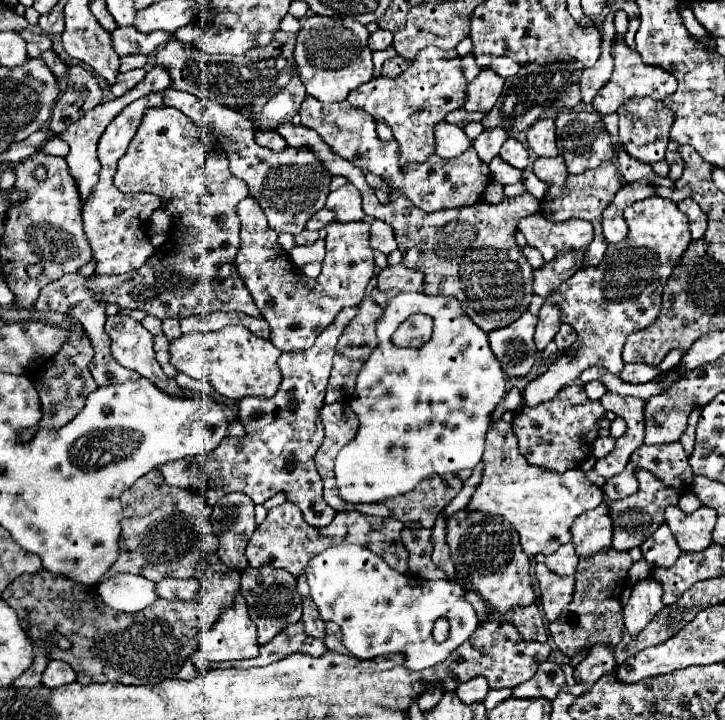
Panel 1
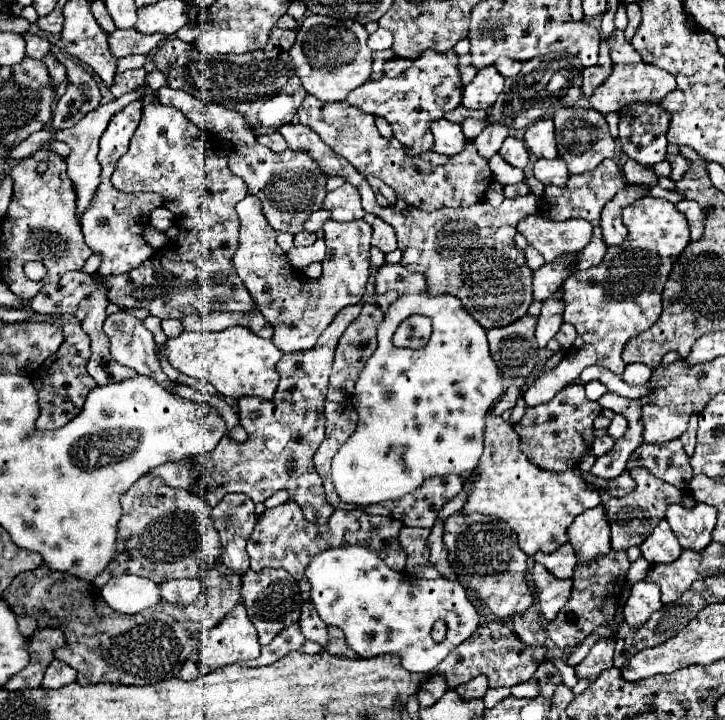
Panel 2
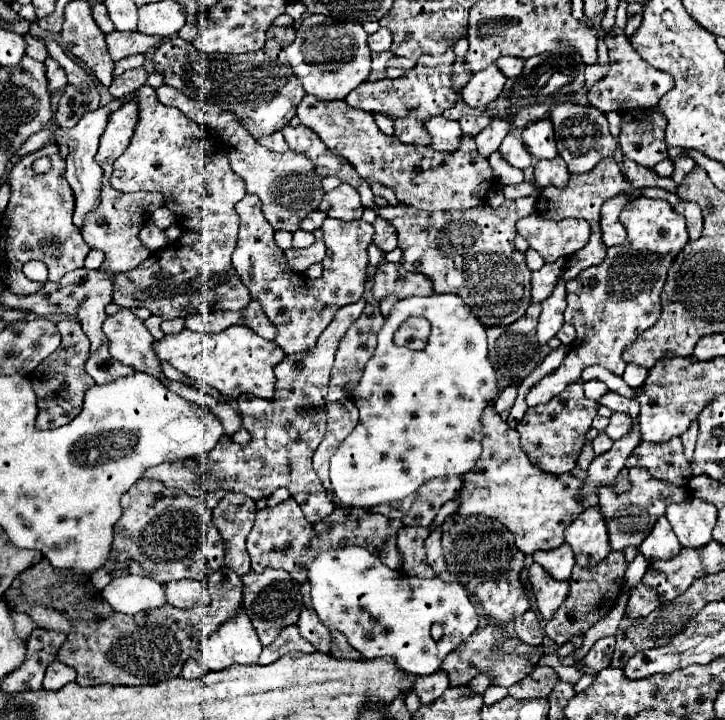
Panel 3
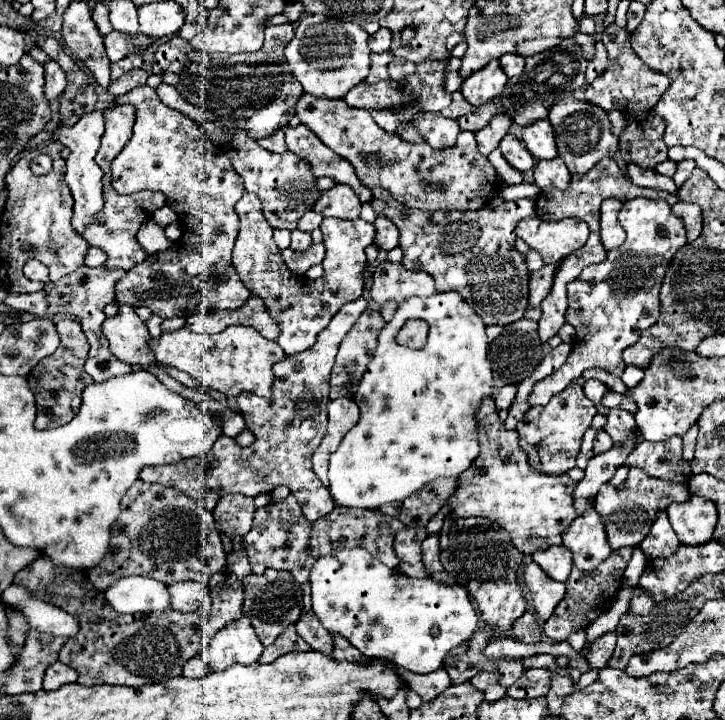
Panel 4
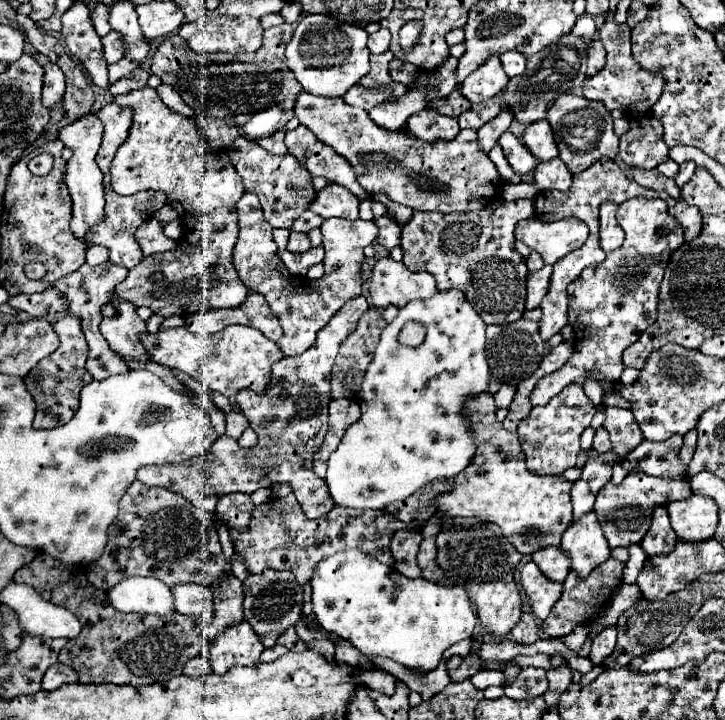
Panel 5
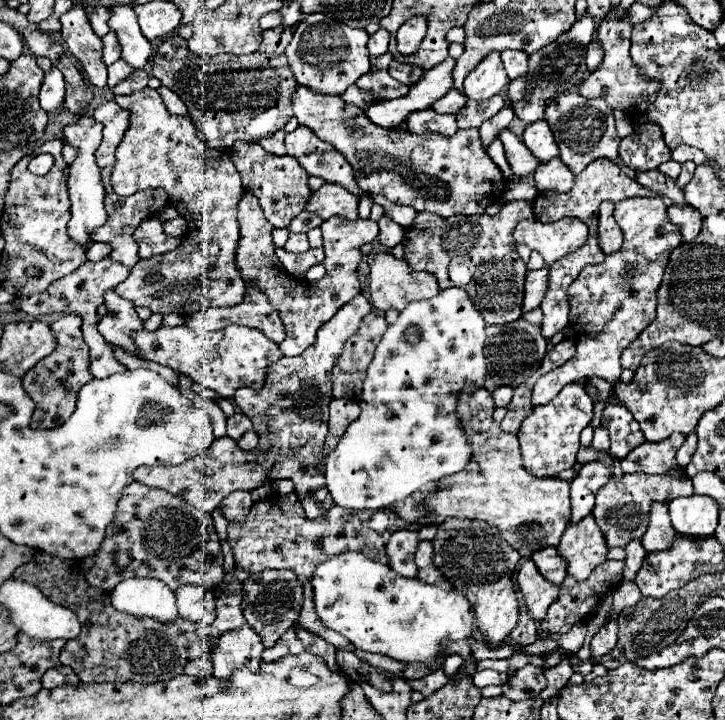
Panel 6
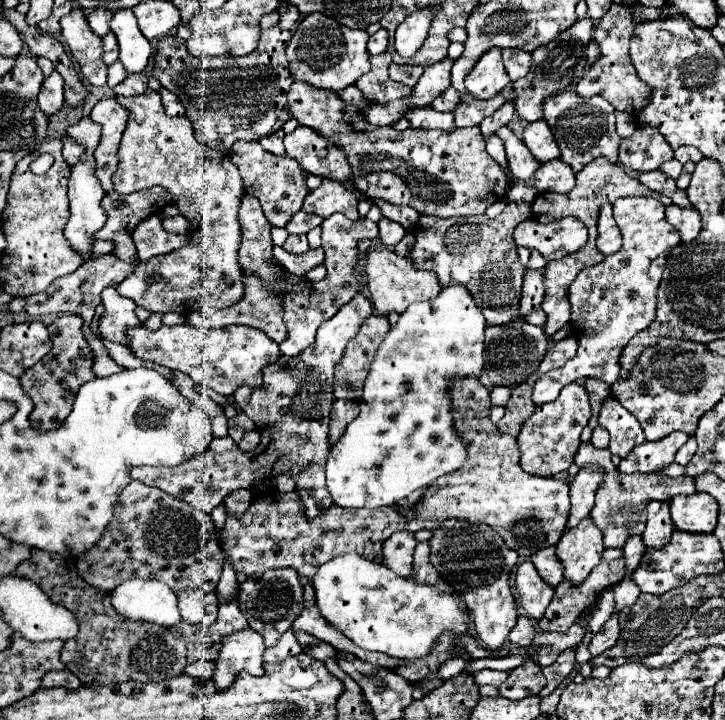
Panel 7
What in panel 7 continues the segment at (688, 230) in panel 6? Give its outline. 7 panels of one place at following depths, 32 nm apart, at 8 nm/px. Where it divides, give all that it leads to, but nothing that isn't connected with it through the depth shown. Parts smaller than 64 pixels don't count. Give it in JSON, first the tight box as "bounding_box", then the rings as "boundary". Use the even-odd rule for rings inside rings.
{"bounding_box":[666,204,702,242],"boundary":[[[670,204],[666,208],[666,220],[680,232],[682,242],[692,242],[702,230],[700,214],[694,208],[680,208],[676,204]]]}

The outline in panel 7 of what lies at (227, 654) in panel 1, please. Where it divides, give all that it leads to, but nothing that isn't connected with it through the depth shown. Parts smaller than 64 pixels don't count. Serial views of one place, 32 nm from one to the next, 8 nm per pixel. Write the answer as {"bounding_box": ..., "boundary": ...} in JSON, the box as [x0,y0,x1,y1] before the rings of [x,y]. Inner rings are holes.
{"bounding_box":[216,628,264,686],"boundary":[[[246,628],[224,640],[220,656],[216,658],[216,672],[230,672],[230,686],[236,676],[246,670],[250,676],[264,676],[264,640],[258,632]]]}

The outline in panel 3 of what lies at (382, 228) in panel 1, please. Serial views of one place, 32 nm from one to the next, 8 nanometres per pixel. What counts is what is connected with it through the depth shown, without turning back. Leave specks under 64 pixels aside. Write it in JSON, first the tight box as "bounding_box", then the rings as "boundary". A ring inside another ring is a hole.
{"bounding_box":[372,216,398,250],"boundary":[[[376,216],[376,220],[374,220],[372,226],[374,226],[374,230],[376,230],[372,242],[374,242],[380,250],[394,250],[396,244],[398,244],[396,228],[394,228],[388,220],[384,220],[384,218],[380,218],[380,216]]]}

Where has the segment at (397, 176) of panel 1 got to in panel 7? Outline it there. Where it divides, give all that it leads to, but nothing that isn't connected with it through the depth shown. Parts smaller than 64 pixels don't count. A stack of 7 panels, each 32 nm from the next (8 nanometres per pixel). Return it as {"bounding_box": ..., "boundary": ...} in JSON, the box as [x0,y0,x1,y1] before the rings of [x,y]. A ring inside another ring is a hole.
{"bounding_box":[288,80,512,218],"boundary":[[[300,80],[292,82],[288,94],[288,106],[292,116],[302,126],[316,128],[322,136],[328,136],[334,144],[340,144],[348,156],[354,174],[354,186],[370,200],[386,200],[396,206],[410,206],[416,208],[420,214],[432,214],[438,218],[450,216],[478,216],[484,214],[490,204],[502,200],[512,184],[512,176],[506,168],[502,168],[486,150],[484,150],[484,136],[480,126],[470,128],[456,128],[452,132],[444,130],[424,130],[424,128],[408,128],[404,132],[394,130],[390,126],[378,128],[364,120],[364,114],[356,106],[346,106],[336,92],[328,92],[324,88],[312,88]]]}

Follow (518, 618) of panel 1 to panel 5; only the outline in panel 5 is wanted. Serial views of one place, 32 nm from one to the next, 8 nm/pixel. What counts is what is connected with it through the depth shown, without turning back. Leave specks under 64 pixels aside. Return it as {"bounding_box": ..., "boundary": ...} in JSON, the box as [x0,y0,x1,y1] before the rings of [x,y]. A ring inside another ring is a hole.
{"bounding_box":[510,612,540,644],"boundary":[[[524,612],[520,622],[516,624],[516,628],[512,628],[510,638],[514,642],[518,642],[518,644],[534,644],[536,640],[540,640],[540,624],[538,624],[538,620],[530,612]]]}

